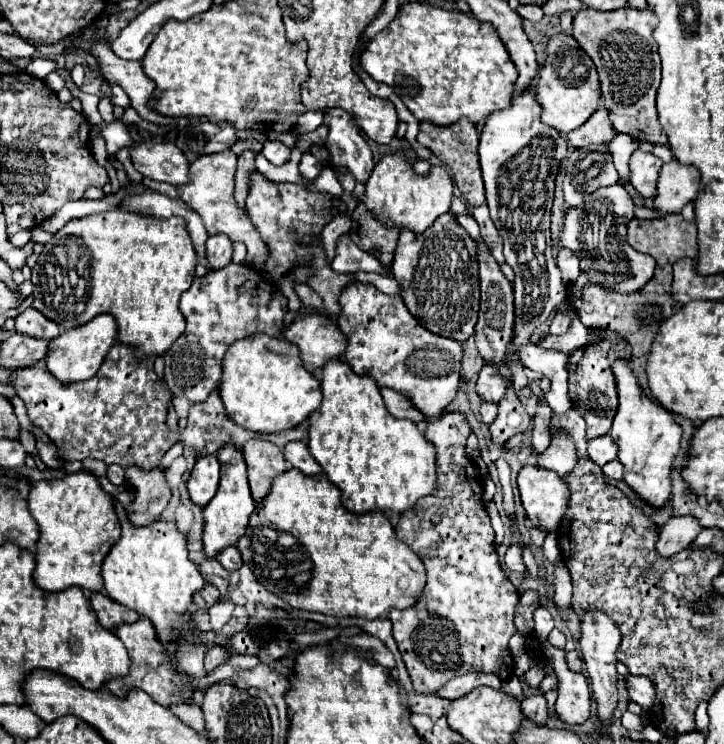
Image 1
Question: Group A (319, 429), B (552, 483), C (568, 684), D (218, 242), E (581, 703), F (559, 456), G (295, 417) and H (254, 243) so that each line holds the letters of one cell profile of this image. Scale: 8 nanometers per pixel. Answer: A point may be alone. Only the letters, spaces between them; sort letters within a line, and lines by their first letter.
A
B
C E
D
F
G
H

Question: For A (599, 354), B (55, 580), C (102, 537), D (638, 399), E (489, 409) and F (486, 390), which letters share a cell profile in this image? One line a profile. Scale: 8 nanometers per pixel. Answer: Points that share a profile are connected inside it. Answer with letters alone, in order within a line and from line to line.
A
B C
D
E
F

